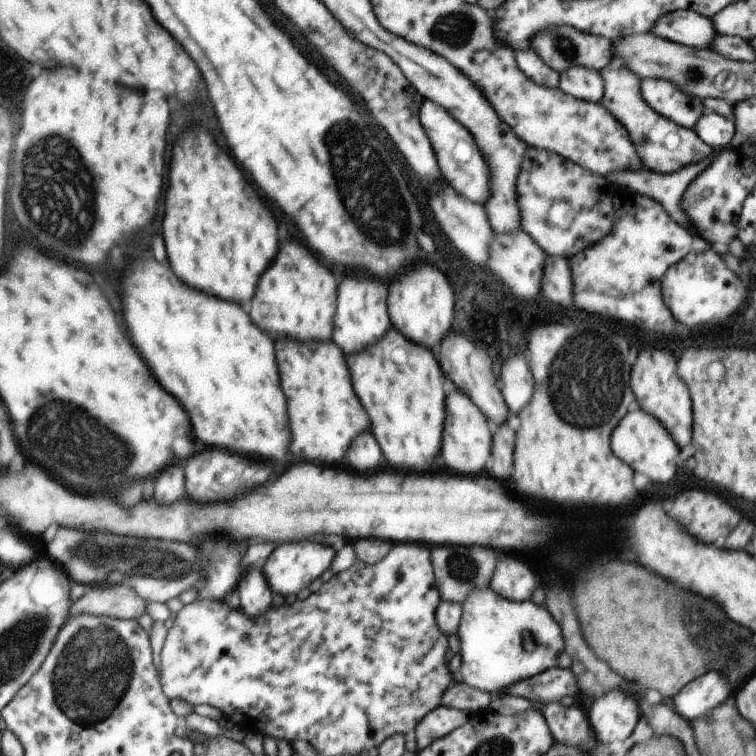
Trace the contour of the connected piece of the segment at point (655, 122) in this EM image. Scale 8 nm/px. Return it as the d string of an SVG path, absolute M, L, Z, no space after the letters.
M613 56L605 68L599 70L605 82L603 100L599 100L603 108L626 128L630 140L634 142L638 156L642 158L642 167L645 170L659 174L671 174L687 168L691 164L699 164L709 158L713 150L704 144L693 130L682 128L667 118L656 114L641 98L640 80L627 70L619 56Z

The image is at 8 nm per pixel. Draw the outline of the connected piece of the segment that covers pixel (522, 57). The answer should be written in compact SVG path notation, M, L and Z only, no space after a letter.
M527 48L527 50L515 50L514 57L517 60L518 68L534 84L543 86L543 88L558 88L558 73L546 66L533 50L530 50L530 48Z

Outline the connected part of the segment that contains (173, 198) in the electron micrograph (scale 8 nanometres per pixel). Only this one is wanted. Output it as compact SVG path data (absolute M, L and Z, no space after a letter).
M189 128L181 132L171 148L171 176L167 176L167 196L163 196L163 242L167 260L179 280L205 294L243 302L253 296L259 274L269 266L277 252L275 220L257 196L255 188L245 180L239 166L221 150L205 128Z

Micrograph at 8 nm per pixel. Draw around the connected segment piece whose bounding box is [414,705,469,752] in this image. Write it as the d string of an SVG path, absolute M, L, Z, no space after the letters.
M440 705L434 711L423 716L422 721L414 729L415 742L417 743L415 752L423 750L425 746L429 746L433 740L441 738L459 728L467 722L469 714L458 709L447 708Z

